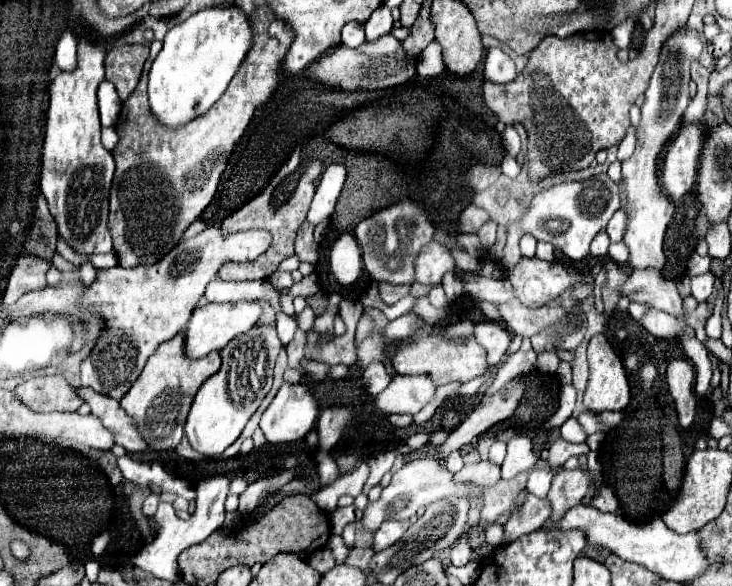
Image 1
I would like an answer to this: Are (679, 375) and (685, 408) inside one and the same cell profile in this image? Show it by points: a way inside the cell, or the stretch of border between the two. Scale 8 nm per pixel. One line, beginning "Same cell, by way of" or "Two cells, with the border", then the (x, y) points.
Same cell, by way of (683, 392)

